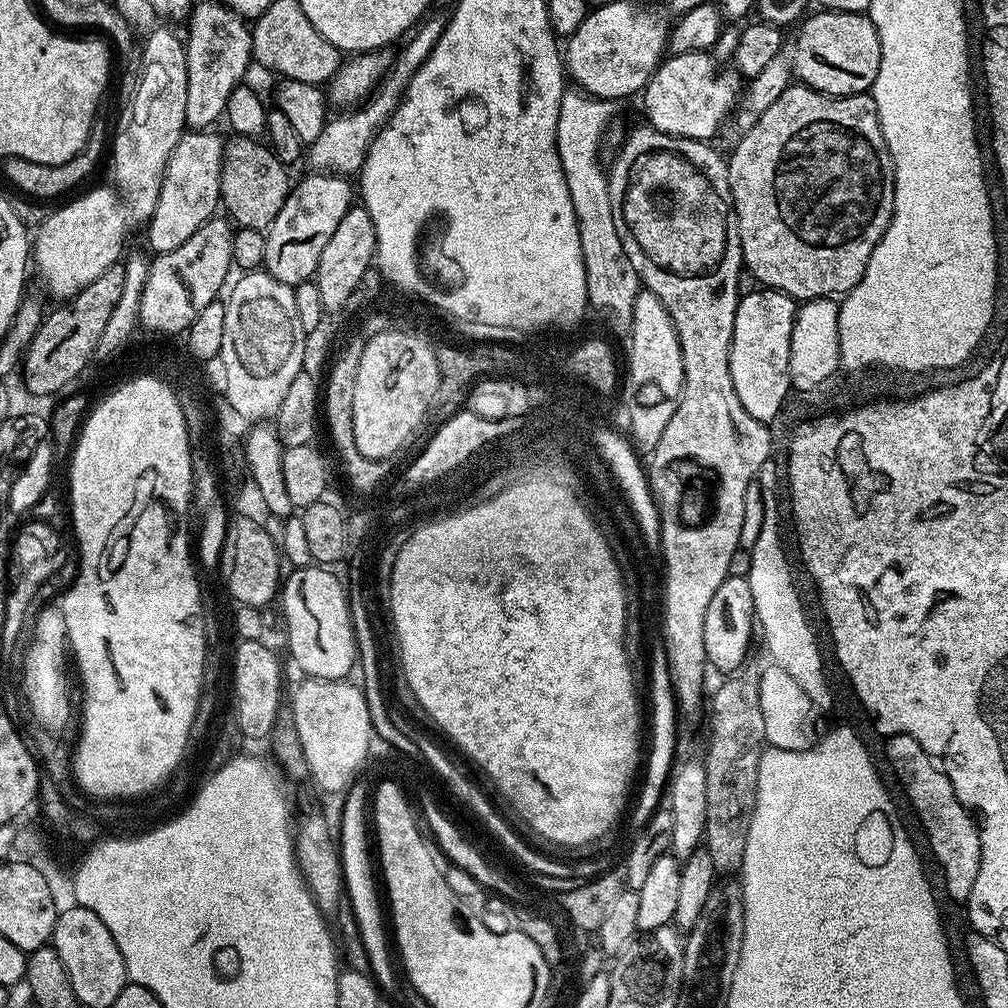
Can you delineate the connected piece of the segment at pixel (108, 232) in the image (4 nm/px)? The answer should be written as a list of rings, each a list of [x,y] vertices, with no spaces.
[[[111,187],[108,188],[92,188],[77,200],[69,199],[64,202],[69,204],[50,213],[44,225],[34,232],[34,243],[30,248],[34,272],[40,275],[44,283],[43,291],[51,299],[53,296],[56,302],[71,300],[86,286],[90,286],[98,274],[106,274],[106,270],[121,259],[126,213],[119,195]]]

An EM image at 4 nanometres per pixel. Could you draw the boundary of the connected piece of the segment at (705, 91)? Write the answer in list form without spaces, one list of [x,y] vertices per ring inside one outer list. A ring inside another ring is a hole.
[[[687,52],[677,56],[668,56],[661,60],[656,67],[656,72],[648,80],[644,88],[644,112],[648,115],[647,123],[656,128],[662,134],[681,136],[691,140],[711,141],[712,135],[720,128],[724,119],[729,119],[730,113],[737,107],[742,95],[742,77],[739,72],[731,67],[724,68],[720,76],[716,73],[716,64],[711,60],[708,52]]]

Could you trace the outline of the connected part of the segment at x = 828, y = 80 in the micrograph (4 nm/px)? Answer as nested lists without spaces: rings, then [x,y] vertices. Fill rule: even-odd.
[[[819,11],[812,16],[807,15],[799,25],[800,32],[791,51],[793,77],[799,83],[804,83],[816,92],[826,93],[827,96],[857,96],[867,93],[881,66],[881,40],[871,17],[860,12]]]

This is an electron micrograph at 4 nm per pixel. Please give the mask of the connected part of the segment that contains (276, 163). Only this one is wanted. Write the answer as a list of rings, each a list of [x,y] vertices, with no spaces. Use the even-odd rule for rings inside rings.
[[[233,135],[224,146],[220,203],[228,211],[233,225],[264,232],[278,218],[278,210],[286,202],[290,191],[288,172],[284,164],[259,139]],[[232,215],[232,216],[231,216]]]

